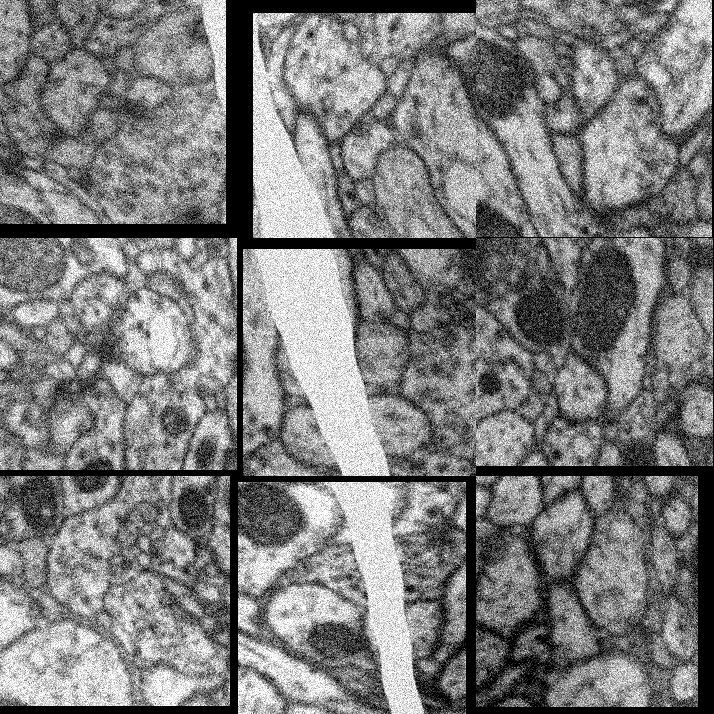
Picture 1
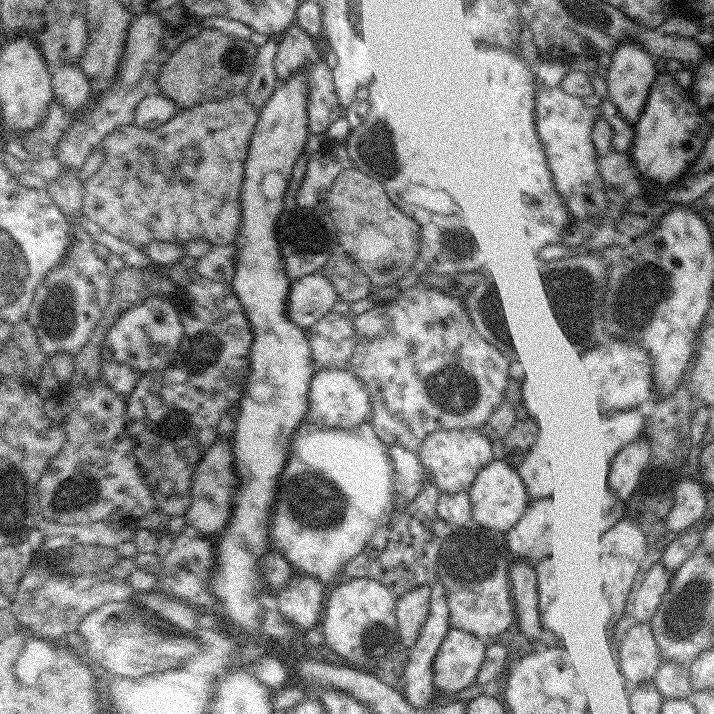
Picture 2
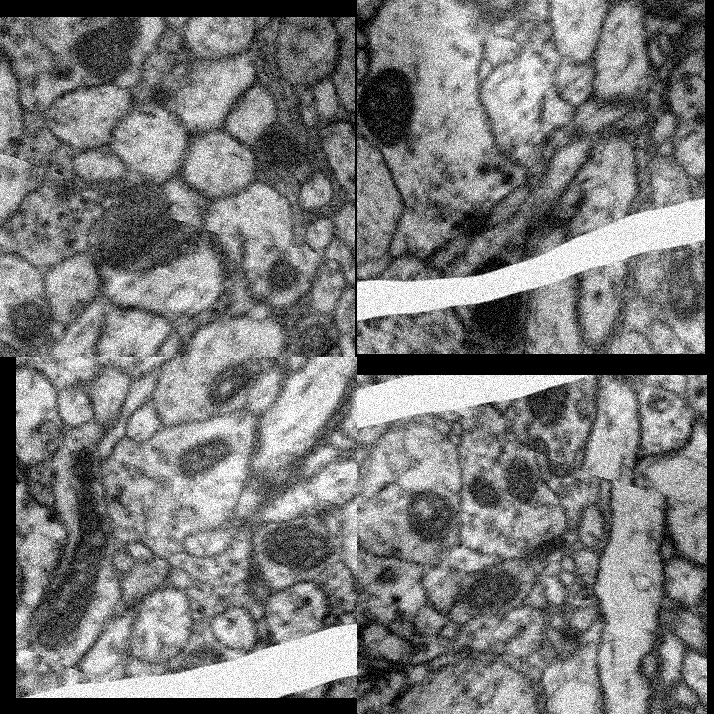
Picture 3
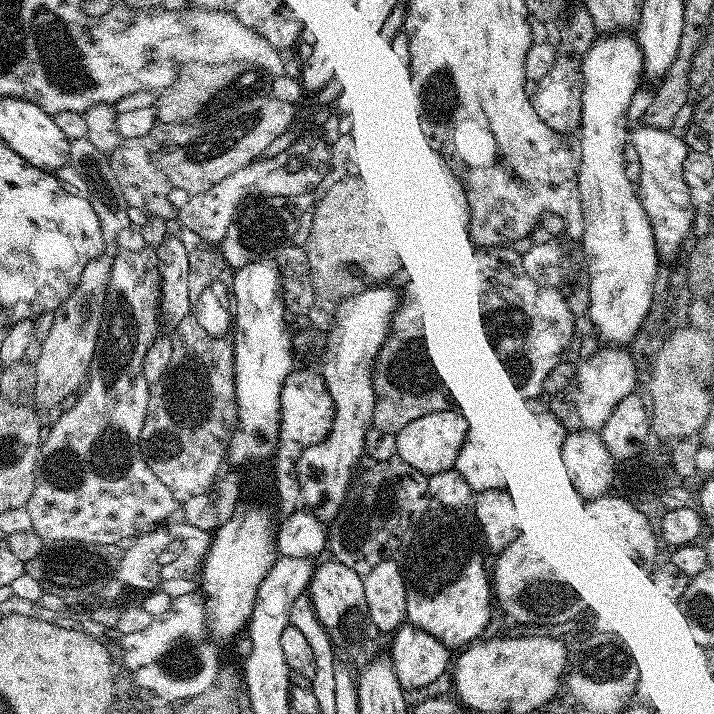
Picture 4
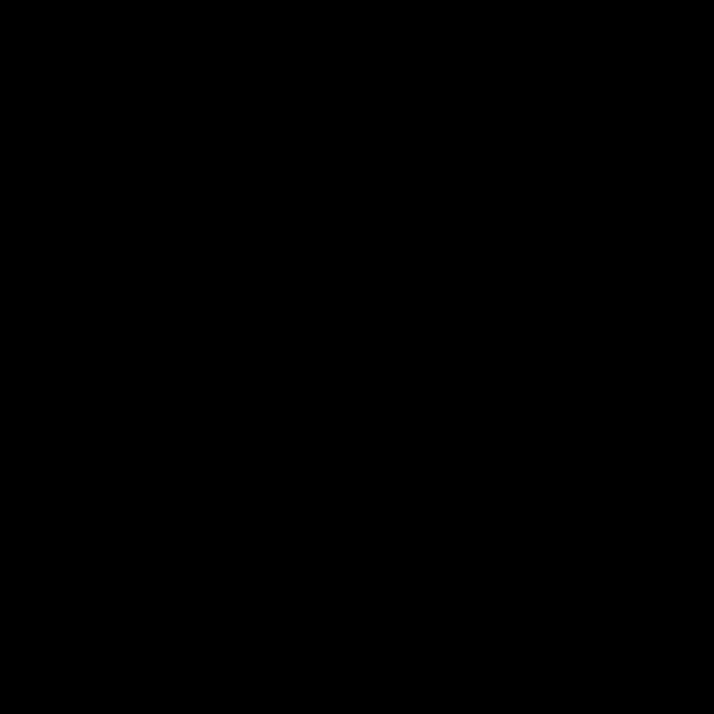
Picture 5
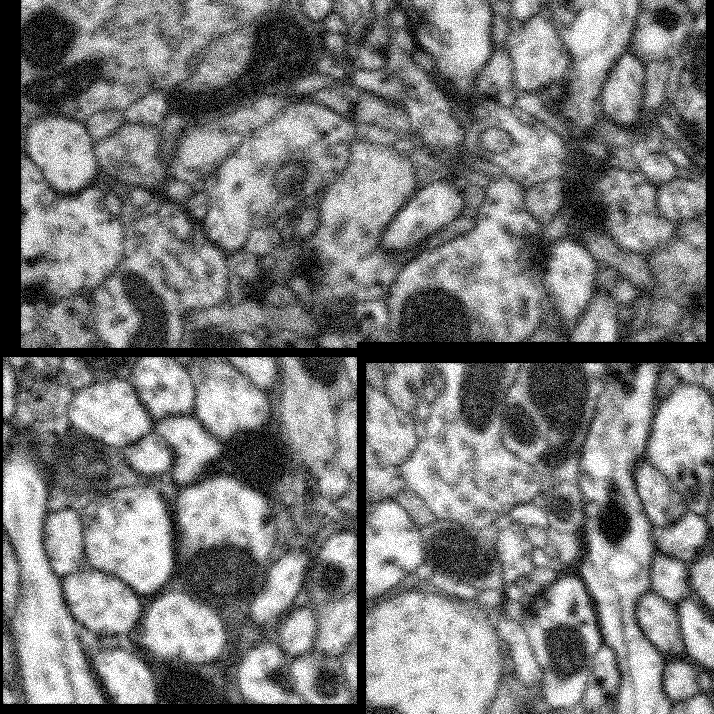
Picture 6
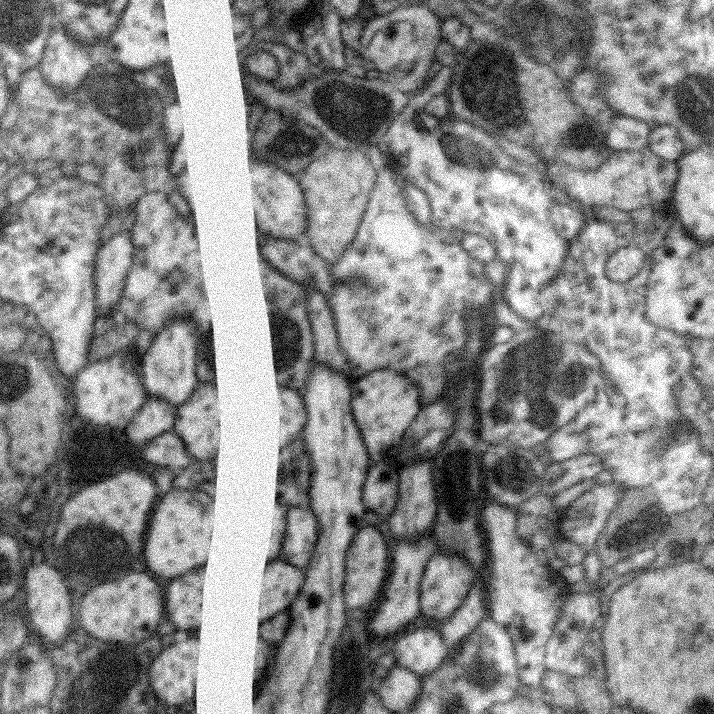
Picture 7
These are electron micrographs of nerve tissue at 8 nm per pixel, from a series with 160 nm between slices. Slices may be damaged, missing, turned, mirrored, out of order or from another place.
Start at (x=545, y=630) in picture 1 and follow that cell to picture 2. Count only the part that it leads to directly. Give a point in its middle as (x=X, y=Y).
(x=495, y=659)

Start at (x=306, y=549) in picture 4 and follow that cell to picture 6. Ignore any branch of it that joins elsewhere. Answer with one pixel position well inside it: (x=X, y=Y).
(x=662, y=502)

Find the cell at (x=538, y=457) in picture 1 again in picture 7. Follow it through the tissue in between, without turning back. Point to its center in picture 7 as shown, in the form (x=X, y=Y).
(x=168, y=374)

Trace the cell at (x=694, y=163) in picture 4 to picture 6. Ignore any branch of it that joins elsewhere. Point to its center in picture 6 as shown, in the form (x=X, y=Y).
(x=657, y=167)

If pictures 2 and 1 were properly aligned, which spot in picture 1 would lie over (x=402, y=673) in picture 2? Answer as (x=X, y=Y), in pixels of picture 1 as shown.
(x=365, y=670)

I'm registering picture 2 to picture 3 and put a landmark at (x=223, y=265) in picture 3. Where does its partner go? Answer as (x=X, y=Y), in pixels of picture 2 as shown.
(x=516, y=589)

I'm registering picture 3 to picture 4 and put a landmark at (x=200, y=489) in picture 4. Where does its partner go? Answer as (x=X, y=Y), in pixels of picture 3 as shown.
(x=588, y=505)

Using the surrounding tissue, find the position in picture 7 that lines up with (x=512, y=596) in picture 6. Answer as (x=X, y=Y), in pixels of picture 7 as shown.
(x=585, y=580)

